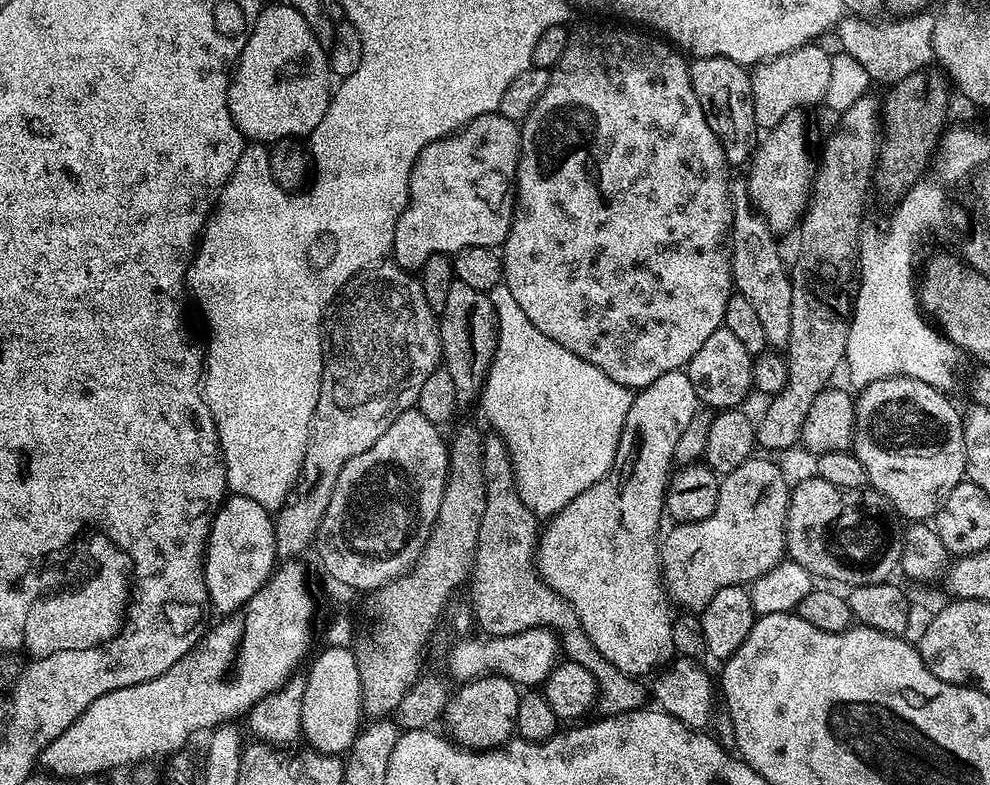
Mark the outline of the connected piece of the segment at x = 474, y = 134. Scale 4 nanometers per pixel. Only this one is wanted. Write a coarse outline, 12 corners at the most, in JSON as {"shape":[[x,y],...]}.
{"shape":[[499,110],[427,144],[390,256],[499,249],[520,124]]}

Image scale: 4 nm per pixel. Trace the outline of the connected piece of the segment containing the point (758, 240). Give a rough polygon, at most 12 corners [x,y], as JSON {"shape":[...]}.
{"shape":[[743,179],[730,184],[732,282],[768,348],[790,342],[792,278]]}

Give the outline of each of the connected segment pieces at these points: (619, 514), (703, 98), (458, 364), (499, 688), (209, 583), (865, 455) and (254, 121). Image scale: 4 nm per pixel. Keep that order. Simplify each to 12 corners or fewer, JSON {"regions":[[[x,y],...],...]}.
{"regions":[[[687,371],[633,395],[614,470],[534,559],[602,658],[674,656],[660,519],[697,410]],[[721,56],[689,63],[690,82],[729,165],[758,143],[752,78]],[[459,282],[438,312],[457,405],[479,401],[496,353],[488,294]],[[481,676],[448,697],[442,724],[465,750],[513,739],[522,692]],[[229,495],[204,554],[209,605],[243,609],[277,564],[273,513]],[[939,388],[859,389],[851,451],[908,522],[965,479],[964,418]],[[287,2],[261,7],[228,82],[252,142],[328,113],[328,53]]]}

